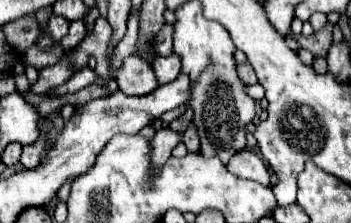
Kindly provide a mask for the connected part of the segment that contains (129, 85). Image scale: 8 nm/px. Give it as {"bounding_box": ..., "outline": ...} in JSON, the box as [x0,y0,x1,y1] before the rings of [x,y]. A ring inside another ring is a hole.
{"bounding_box":[114,54,158,96],"outline":[[[136,54],[124,58],[122,66],[114,74],[114,80],[118,82],[118,88],[128,96],[150,94],[152,90],[158,88],[158,80],[154,76],[152,66],[140,60]]]}

